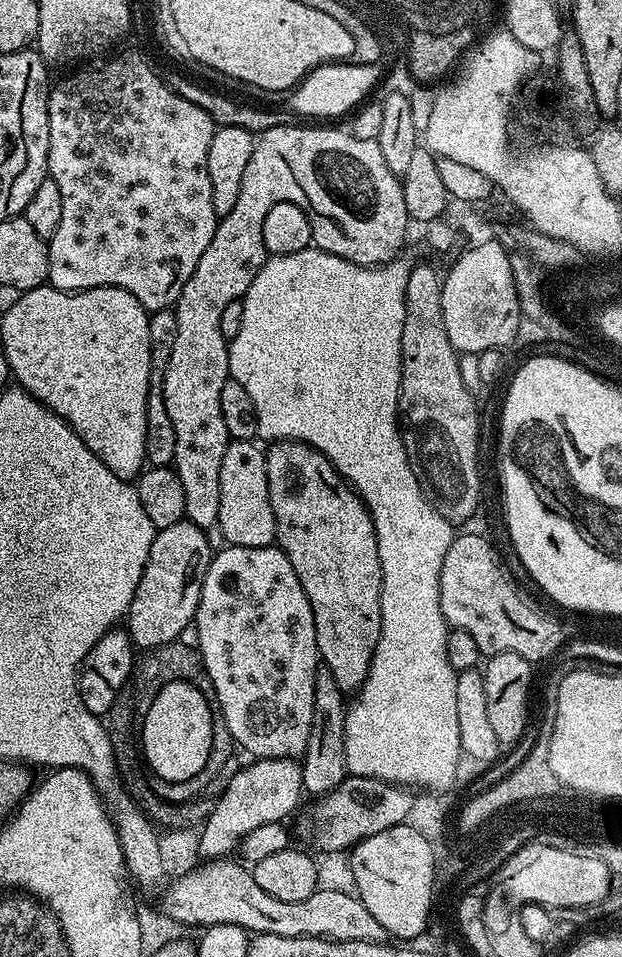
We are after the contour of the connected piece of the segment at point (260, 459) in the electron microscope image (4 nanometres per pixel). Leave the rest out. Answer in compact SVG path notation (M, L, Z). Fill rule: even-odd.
M232 440L228 445L226 454L222 458L222 474L220 475L220 481L222 482L222 502L219 506L219 518L220 522L218 525L218 532L221 532L225 536L227 543L229 545L237 544L243 548L267 548L269 545L276 540L276 519L274 518L274 506L272 505L272 498L270 494L270 486L268 485L268 461L266 459L265 453L260 452L259 443L253 442L251 440Z

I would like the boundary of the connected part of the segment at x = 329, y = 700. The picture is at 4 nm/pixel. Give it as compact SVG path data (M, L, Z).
M326 667L316 669L316 721L312 724L312 733L308 739L308 749L302 757L302 788L317 798L323 798L336 791L345 783L349 775L346 762L346 718L344 708L345 689L334 682L334 674Z

